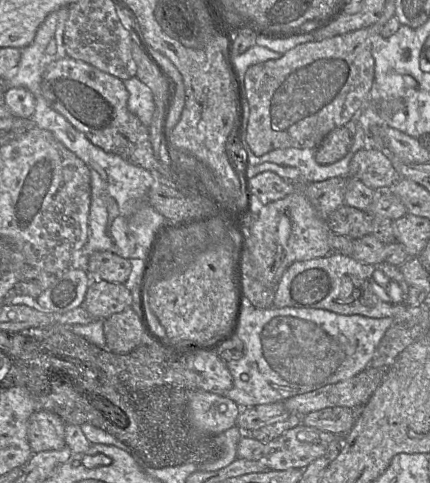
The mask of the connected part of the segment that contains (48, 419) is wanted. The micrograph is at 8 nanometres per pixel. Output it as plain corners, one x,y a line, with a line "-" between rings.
38,409
28,422
28,439
34,453
66,446
65,422
56,413

